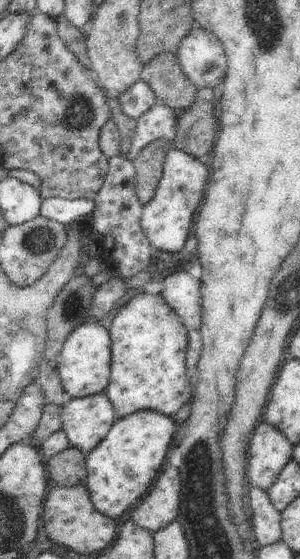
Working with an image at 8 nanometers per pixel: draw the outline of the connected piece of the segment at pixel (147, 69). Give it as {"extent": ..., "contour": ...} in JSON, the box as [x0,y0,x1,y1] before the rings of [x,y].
{"extent":[140,54,199,113],"contour":[[[158,54],[142,67],[140,80],[149,84],[157,100],[177,113],[184,112],[196,101],[199,90],[183,72],[177,54]]]}

